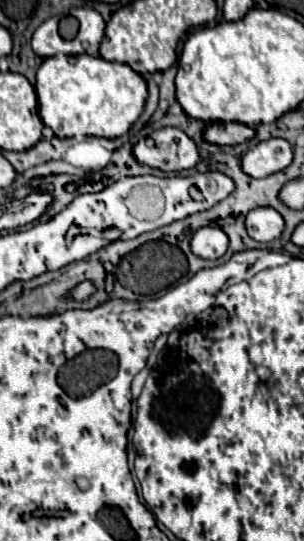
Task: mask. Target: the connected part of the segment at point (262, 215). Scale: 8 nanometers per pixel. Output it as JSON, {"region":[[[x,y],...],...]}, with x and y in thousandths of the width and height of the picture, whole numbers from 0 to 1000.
{"region":[[[891,383],[832,386],[813,397],[813,431],[839,445],[859,445],[859,449],[905,445],[924,438],[931,420],[938,420],[931,401]]]}

